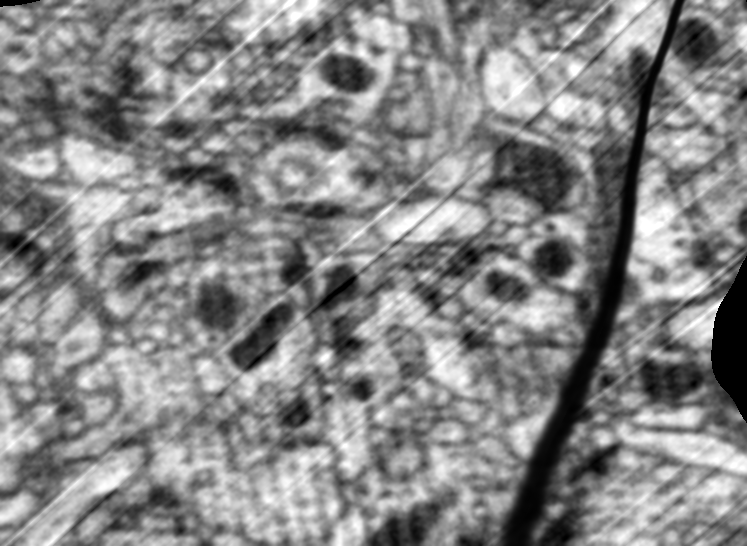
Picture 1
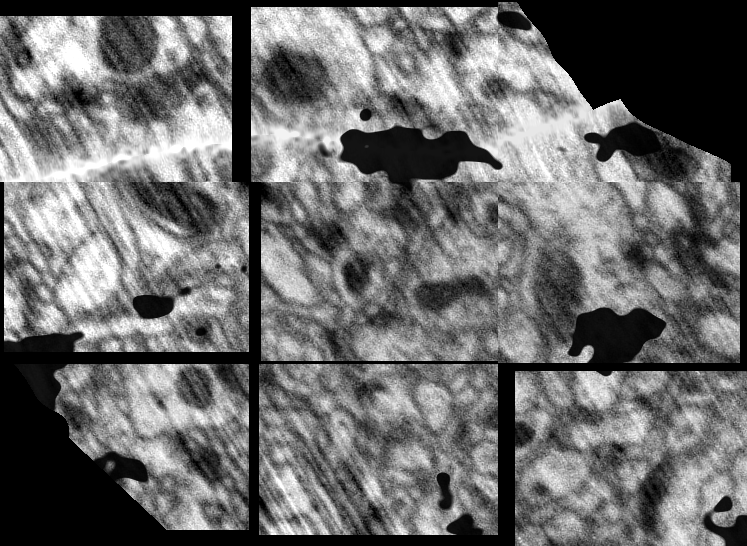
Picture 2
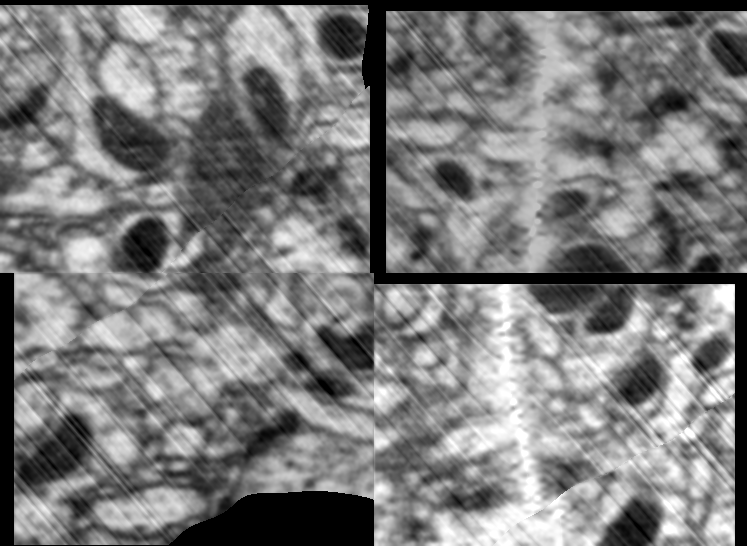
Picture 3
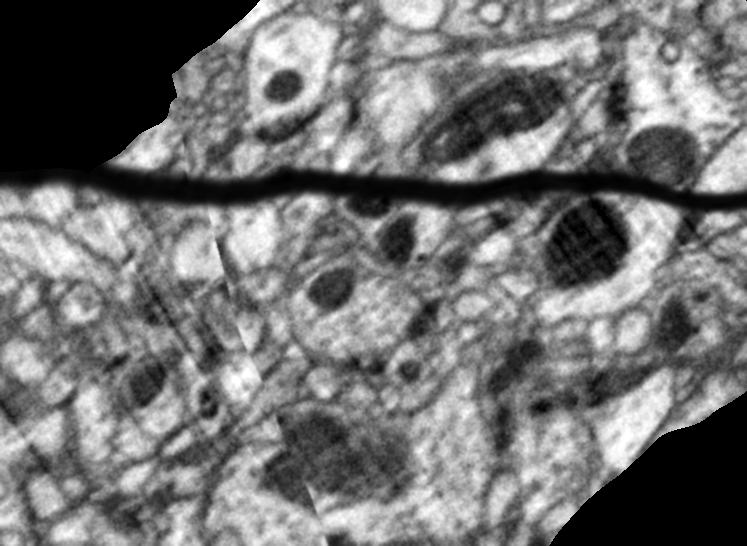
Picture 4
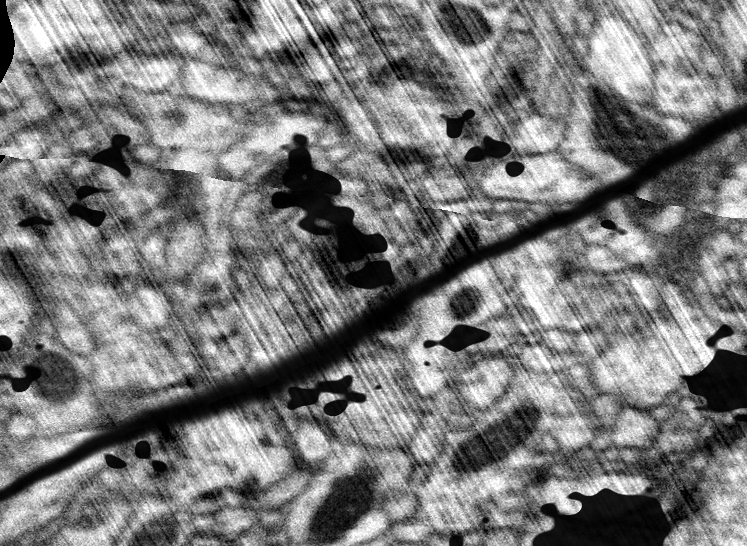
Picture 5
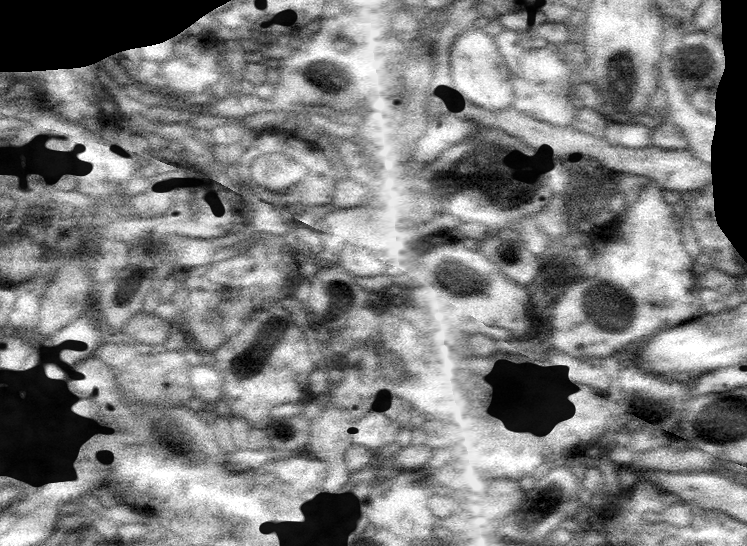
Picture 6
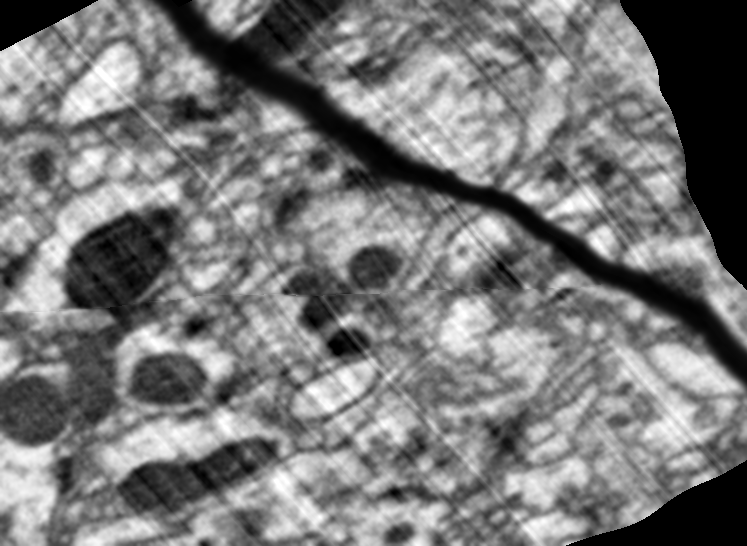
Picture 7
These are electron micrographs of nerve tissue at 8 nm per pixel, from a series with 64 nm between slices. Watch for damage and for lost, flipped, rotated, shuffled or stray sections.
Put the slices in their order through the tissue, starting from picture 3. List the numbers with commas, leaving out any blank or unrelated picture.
3, 5, 1, 6, 2, 4, 7

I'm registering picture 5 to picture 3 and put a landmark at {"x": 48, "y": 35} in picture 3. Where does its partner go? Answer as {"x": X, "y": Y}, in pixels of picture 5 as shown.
{"x": 543, "y": 17}

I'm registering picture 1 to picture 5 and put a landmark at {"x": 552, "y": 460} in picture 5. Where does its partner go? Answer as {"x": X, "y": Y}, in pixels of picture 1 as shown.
{"x": 487, "y": 533}

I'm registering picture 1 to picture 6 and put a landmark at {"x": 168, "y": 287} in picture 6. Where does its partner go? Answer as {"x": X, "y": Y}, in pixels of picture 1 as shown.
{"x": 167, "y": 282}

